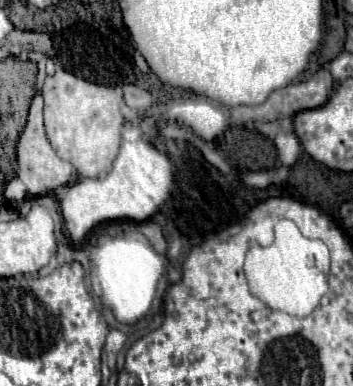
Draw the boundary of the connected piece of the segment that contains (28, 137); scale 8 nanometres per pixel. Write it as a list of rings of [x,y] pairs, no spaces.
[[[36,93],[34,99],[32,99],[32,105],[30,105],[30,115],[28,115],[28,123],[26,123],[26,129],[24,133],[20,135],[18,139],[18,147],[16,147],[16,153],[18,153],[18,179],[26,185],[28,193],[38,197],[46,191],[54,191],[56,187],[62,187],[62,185],[68,185],[76,179],[76,171],[70,163],[62,161],[54,149],[50,147],[50,141],[46,137],[46,131],[44,131],[44,125],[42,125],[42,95]]]

